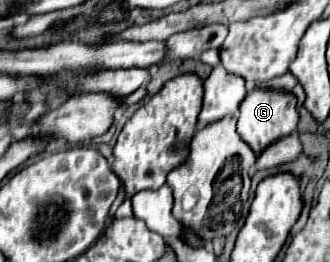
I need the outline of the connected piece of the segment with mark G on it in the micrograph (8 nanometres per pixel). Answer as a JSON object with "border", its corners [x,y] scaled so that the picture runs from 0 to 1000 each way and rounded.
{"border":[[[758,340],[727,393],[727,447],[721,447],[721,515],[776,576],[788,584],[800,561],[830,546],[836,531],[885,508],[903,469],[897,431],[897,370],[891,355],[842,355],[824,340]]]}

